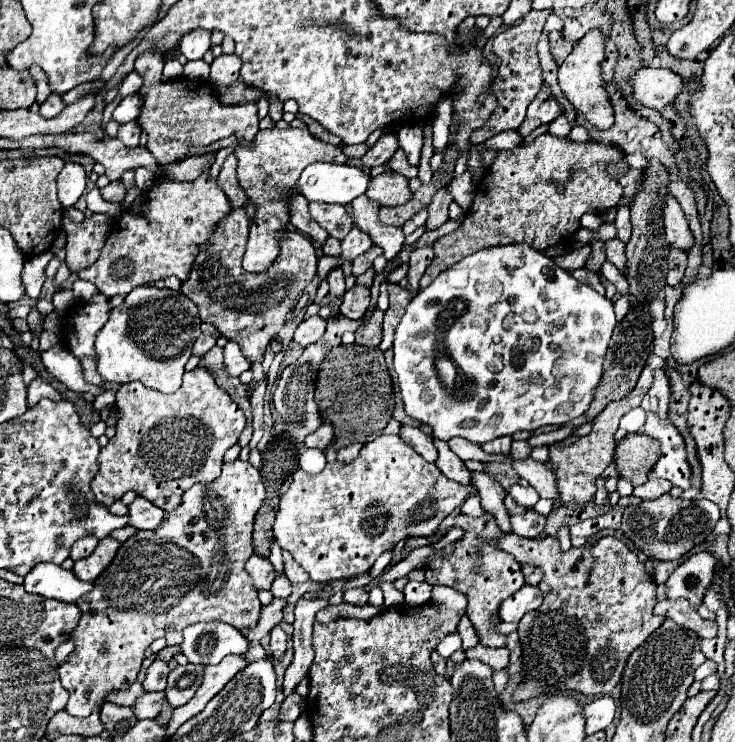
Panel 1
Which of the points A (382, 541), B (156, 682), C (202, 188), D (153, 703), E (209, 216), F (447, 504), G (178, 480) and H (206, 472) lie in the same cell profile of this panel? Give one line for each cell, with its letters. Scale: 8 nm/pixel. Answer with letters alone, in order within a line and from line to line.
A F
B
C E
D
G H

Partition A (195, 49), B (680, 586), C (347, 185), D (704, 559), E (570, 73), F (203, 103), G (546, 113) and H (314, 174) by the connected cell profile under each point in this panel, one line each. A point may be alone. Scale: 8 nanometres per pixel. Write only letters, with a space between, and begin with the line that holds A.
A
B D
C H
E
F
G

